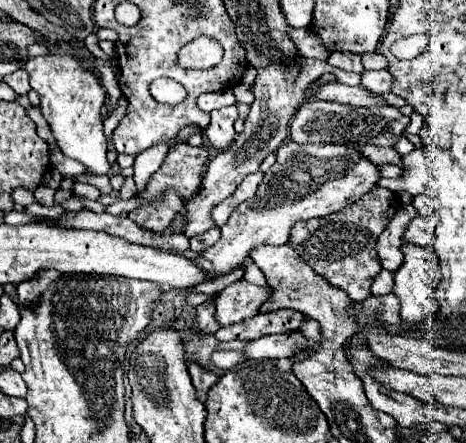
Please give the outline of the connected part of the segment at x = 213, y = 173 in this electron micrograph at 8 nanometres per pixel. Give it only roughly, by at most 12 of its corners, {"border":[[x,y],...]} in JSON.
{"border":[[302,55],[254,79],[244,131],[210,159],[184,205],[182,233],[216,227],[210,211],[288,135],[306,87],[332,67]]}

